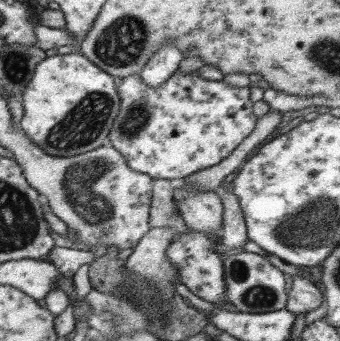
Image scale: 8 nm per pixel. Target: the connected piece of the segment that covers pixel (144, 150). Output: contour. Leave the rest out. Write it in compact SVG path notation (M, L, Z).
M176 70L165 83L151 88L135 73L123 77L121 84L116 87L120 106L107 134L106 144L113 146L133 171L147 174L153 180L169 179L176 183L196 171L219 163L254 128L257 117L251 110L253 102L249 100L248 86L227 86L221 80L205 80L195 72L181 74Z

